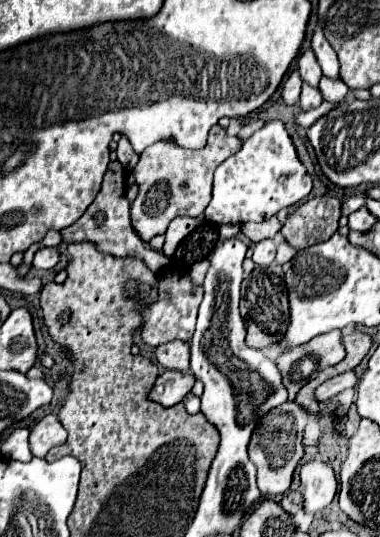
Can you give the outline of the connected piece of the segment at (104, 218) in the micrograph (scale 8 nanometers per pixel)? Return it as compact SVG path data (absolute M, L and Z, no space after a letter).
M119 161L109 163L109 169L105 173L105 179L103 179L103 185L101 185L99 195L95 197L93 205L83 213L83 217L79 221L75 221L71 227L63 229L63 241L65 243L89 241L89 243L95 243L95 247L101 253L107 253L107 255L115 255L115 257L129 257L129 255L131 257L139 257L139 259L145 261L145 265L153 273L159 273L159 271L167 269L171 261L163 253L153 251L133 231L131 217L129 217L129 201L125 197L125 179L127 179L127 169Z

